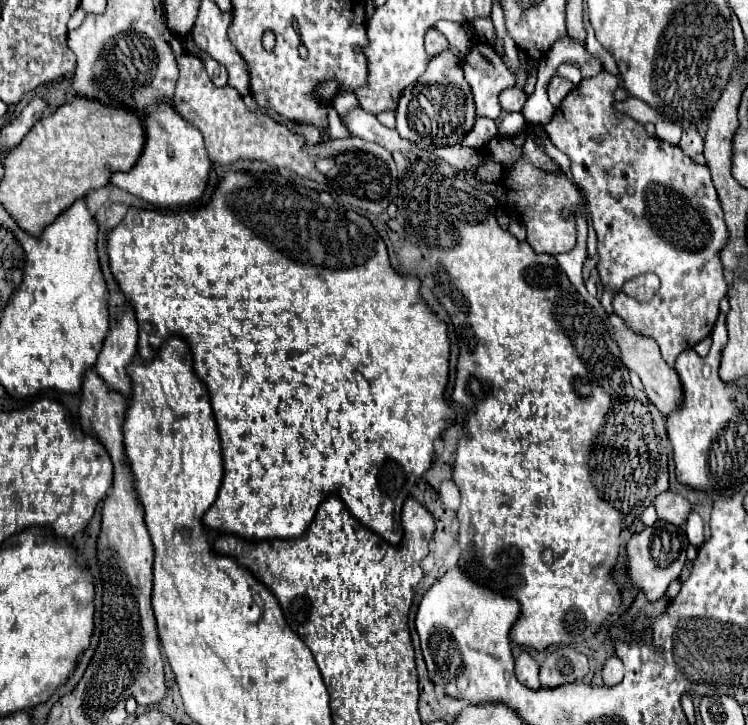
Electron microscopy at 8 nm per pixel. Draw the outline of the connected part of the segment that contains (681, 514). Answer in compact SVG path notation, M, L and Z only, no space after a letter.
M663 492L659 494L655 500L653 500L653 506L657 510L657 516L659 520L663 522L669 522L669 524L683 524L691 512L691 506L689 502L679 496L679 494L673 494L673 492Z

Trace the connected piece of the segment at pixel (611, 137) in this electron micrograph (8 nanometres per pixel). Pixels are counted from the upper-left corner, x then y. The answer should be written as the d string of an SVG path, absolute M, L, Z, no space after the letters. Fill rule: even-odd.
M601 70L595 78L581 80L561 102L553 120L543 128L549 140L569 156L573 180L589 200L591 222L597 234L597 274L603 290L613 294L613 312L639 334L653 338L661 348L663 360L673 366L683 350L693 348L713 332L719 302L727 296L727 284L719 262L719 250L725 246L727 228L709 168L695 164L679 146L647 136L645 128L631 118L615 118L611 104L615 102L613 90L617 86L619 78L607 70ZM645 272L653 272L661 280L659 292L647 304L621 292L627 280Z

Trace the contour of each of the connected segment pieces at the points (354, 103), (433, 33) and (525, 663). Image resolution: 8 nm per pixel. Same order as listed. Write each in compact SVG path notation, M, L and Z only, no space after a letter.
M341 92L339 96L335 96L335 110L339 116L349 114L353 108L359 108L359 100L353 92Z
M431 28L425 36L425 54L439 56L443 50L447 50L447 38L441 32L437 32L435 28Z
M521 652L521 656L517 658L515 674L521 680L521 684L525 684L527 688L537 690L541 686L539 684L539 666L537 666L537 662L527 652Z

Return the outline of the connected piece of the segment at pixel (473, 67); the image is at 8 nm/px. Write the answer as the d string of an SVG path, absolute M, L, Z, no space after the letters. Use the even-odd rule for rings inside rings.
M473 40L465 52L465 80L471 86L475 100L475 114L497 120L501 106L497 96L501 90L515 84L515 74L509 72L503 58L491 44Z

